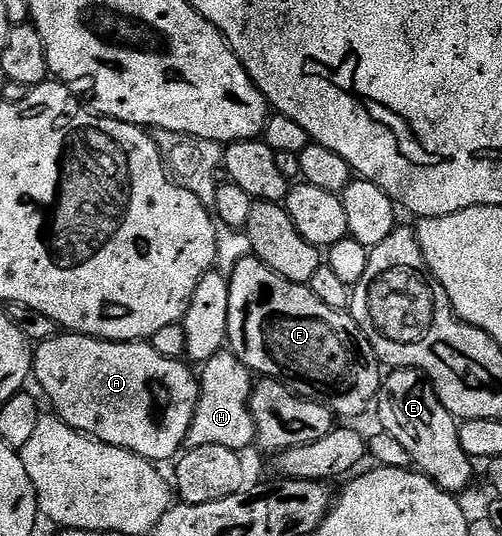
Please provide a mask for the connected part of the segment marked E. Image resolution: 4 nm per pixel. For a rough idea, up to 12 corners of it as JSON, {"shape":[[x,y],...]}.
{"shape":[[417,369],[380,382],[379,428],[446,492],[472,481],[460,427]]}

